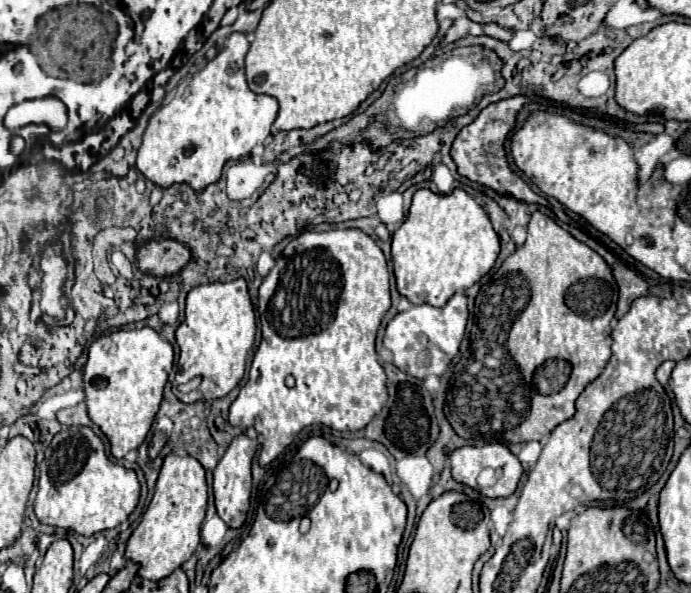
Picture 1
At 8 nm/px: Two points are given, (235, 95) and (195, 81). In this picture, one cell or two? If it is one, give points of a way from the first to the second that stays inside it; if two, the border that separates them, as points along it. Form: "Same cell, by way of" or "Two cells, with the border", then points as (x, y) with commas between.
Same cell, by way of (216, 87)

